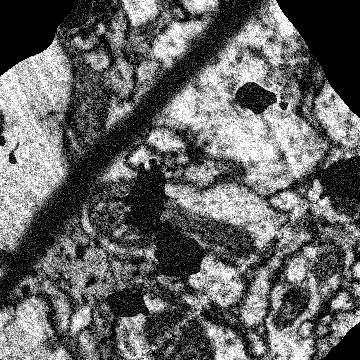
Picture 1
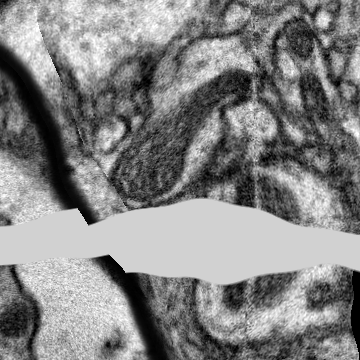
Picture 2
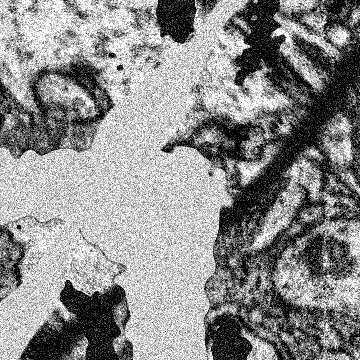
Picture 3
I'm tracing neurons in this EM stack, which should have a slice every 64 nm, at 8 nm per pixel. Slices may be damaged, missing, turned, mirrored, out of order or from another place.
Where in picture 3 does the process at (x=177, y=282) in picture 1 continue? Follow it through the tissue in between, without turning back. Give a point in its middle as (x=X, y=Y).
(x=309, y=215)

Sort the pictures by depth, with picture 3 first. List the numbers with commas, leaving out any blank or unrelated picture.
3, 2, 1

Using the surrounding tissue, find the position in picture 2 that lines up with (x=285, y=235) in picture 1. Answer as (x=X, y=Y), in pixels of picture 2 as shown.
(x=258, y=46)

